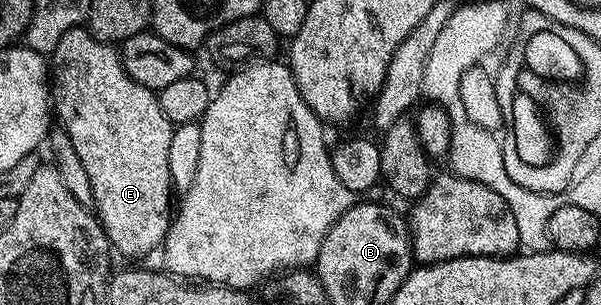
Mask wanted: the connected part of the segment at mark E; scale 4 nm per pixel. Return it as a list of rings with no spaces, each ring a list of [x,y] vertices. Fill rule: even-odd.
[[[79,26],[68,30],[68,34],[64,34],[64,38],[60,38],[56,50],[52,53],[52,112],[57,123],[68,134],[68,138],[72,138],[72,147],[76,150],[80,163],[84,165],[84,170],[88,170],[88,182],[92,182],[96,216],[101,221],[101,226],[106,232],[111,249],[115,253],[123,252],[126,256],[142,256],[145,252],[152,251],[154,247],[157,249],[163,243],[172,219],[172,204],[170,208],[172,185],[170,183],[170,171],[168,170],[168,146],[172,146],[172,134],[175,125],[170,123],[170,119],[166,117],[164,110],[160,110],[160,102],[155,89],[140,86],[140,82],[136,82],[127,74],[122,65],[119,49],[115,45],[106,44],[104,41],[95,38],[90,33],[89,27]]]

